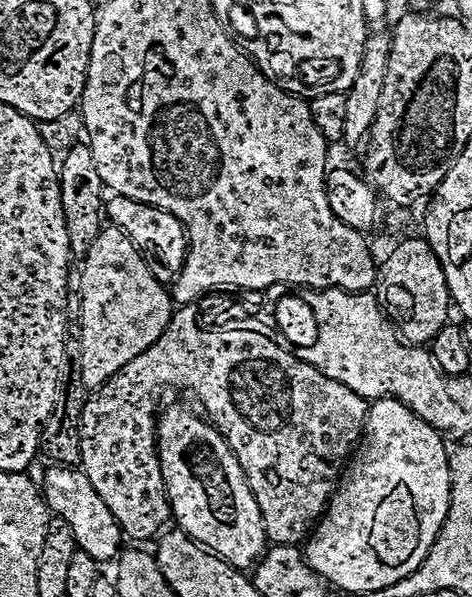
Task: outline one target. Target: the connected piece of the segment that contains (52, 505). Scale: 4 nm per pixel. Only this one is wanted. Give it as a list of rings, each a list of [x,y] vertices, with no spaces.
[[[52,465],[48,468],[50,469],[44,475],[44,483],[42,479],[42,494],[49,512],[70,525],[79,550],[90,553],[90,557],[98,561],[115,560],[122,550],[122,532],[114,513],[106,509],[106,501],[102,501],[94,485],[90,485],[90,477],[86,477],[83,470],[75,466]]]

